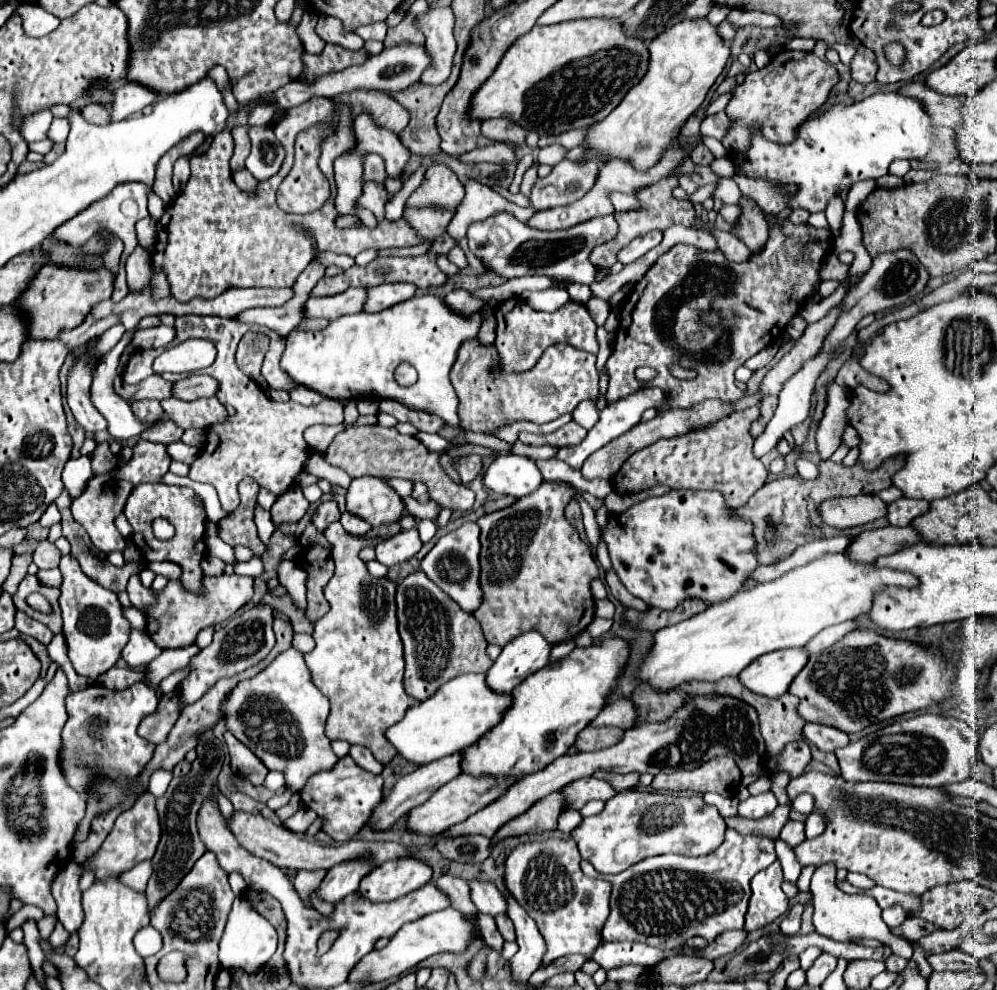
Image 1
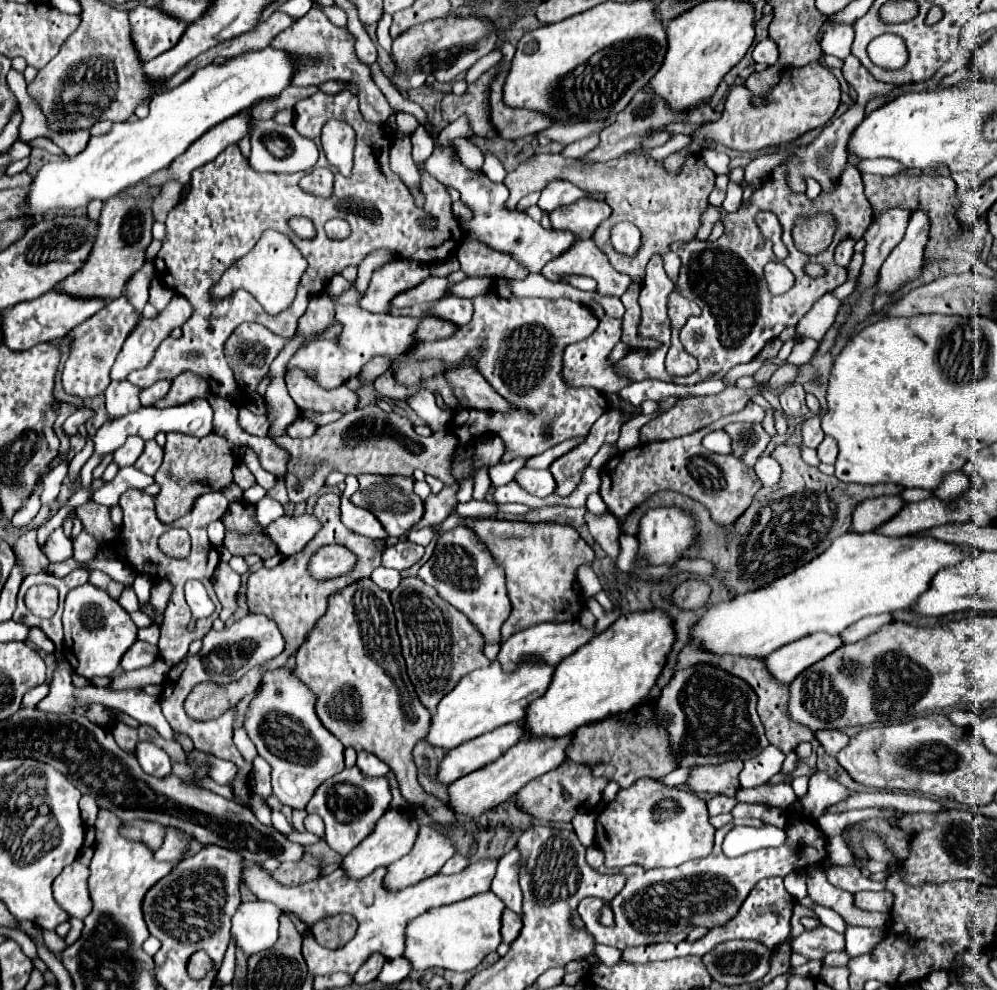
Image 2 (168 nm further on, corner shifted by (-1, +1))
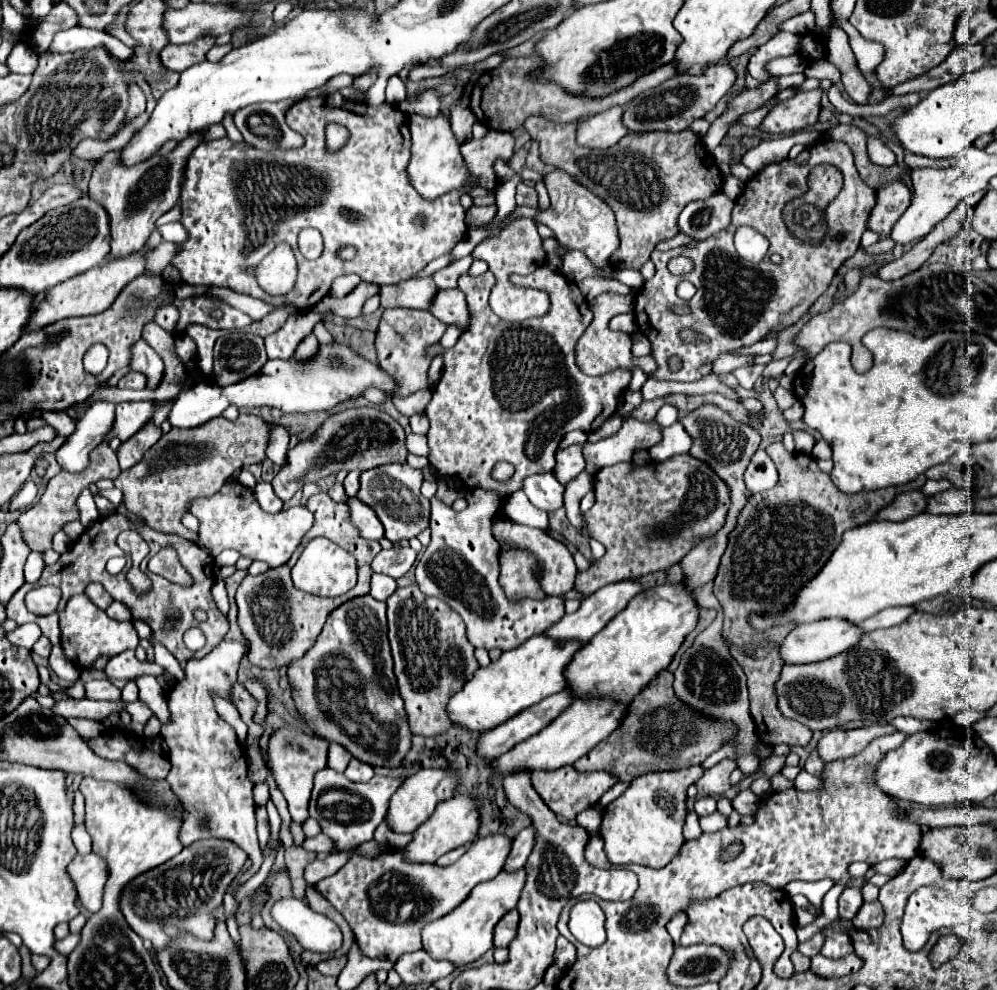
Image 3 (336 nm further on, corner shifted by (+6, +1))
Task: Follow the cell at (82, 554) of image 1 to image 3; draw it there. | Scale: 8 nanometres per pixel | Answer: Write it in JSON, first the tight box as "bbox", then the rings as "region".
{"bbox":[85,584,113,610],"region":[[[89,584],[87,590],[85,590],[85,596],[87,596],[97,608],[101,608],[101,610],[105,610],[105,608],[113,602],[111,596],[105,592],[105,588],[103,588],[101,584]]]}

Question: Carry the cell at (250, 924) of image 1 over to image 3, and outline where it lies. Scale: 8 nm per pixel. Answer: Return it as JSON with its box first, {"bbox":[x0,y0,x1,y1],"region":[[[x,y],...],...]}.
{"bbox":[271,898,341,954],"region":[[[285,898],[275,902],[271,914],[287,932],[297,938],[303,950],[333,954],[341,948],[339,926],[327,916],[313,912],[305,902],[297,898]]]}

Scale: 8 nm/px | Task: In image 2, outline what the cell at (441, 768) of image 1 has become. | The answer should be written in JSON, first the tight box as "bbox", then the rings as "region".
{"bbox":[438,724,522,784],"region":[[[506,724],[502,728],[496,728],[494,732],[488,732],[484,736],[478,736],[474,740],[468,740],[466,744],[460,744],[458,748],[448,750],[444,760],[438,766],[438,782],[440,784],[452,784],[454,780],[490,764],[506,748],[514,746],[522,736],[522,724]]]}

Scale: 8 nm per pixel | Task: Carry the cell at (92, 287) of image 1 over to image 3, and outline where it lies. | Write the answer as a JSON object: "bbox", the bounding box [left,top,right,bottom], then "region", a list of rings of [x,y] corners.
{"bbox":[87,132,205,260],"region":[[[199,132],[199,136],[189,136],[187,140],[183,140],[183,144],[177,144],[175,150],[167,156],[153,156],[143,164],[135,164],[135,168],[123,168],[123,164],[115,164],[117,150],[107,152],[95,162],[99,164],[99,168],[93,168],[87,194],[99,204],[103,204],[111,218],[111,252],[107,260],[123,258],[143,248],[155,228],[155,220],[179,202],[185,160],[203,142],[203,134],[205,132]]]}

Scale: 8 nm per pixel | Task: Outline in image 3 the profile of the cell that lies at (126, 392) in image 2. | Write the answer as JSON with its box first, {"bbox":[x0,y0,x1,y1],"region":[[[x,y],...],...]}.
{"bbox":[55,402,115,472],"region":[[[97,402],[93,404],[85,416],[77,422],[75,432],[67,438],[67,442],[55,452],[57,464],[65,472],[83,472],[87,468],[89,452],[101,444],[111,430],[115,420],[115,404]]]}

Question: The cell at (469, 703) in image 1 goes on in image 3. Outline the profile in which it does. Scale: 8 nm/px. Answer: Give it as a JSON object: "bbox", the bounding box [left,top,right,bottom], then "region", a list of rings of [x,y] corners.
{"bbox":[447,634,581,730],"region":[[[535,634],[525,644],[503,652],[497,662],[479,668],[463,690],[449,700],[447,714],[451,722],[461,724],[467,730],[491,730],[543,698],[561,692],[569,684],[565,678],[565,666],[581,646],[579,640],[557,642],[547,634]]]}

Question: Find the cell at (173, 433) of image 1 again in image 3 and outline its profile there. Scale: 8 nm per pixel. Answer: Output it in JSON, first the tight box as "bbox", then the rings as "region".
{"bbox":[115,414,271,542],"region":[[[239,414],[237,420],[225,420],[225,418],[215,418],[209,420],[207,424],[201,424],[199,428],[171,428],[167,434],[163,434],[159,438],[157,444],[153,444],[143,460],[139,464],[135,464],[131,470],[125,470],[119,474],[119,478],[115,480],[115,486],[123,492],[125,498],[125,508],[133,514],[139,514],[147,520],[147,526],[157,530],[157,532],[165,532],[165,534],[179,534],[183,538],[189,538],[192,542],[197,542],[197,534],[183,528],[181,524],[181,516],[187,512],[187,504],[193,498],[199,496],[213,496],[215,492],[219,492],[219,488],[225,484],[227,476],[231,476],[231,472],[235,472],[235,468],[243,468],[243,466],[251,466],[251,464],[261,464],[267,454],[265,448],[269,444],[269,434],[271,434],[271,424],[265,424],[259,416],[253,414]]]}

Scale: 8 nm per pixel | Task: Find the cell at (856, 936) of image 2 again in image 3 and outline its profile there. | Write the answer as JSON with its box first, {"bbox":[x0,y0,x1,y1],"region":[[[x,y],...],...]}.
{"bbox":[785,878,835,914],"region":[[[831,878],[817,880],[817,882],[799,882],[799,880],[797,880],[797,882],[789,882],[789,884],[785,886],[785,892],[787,892],[789,896],[795,896],[795,894],[807,896],[811,904],[819,906],[822,914],[821,900],[823,900],[823,896],[827,894],[827,890],[829,890],[833,884],[835,884],[835,882],[833,882]]]}

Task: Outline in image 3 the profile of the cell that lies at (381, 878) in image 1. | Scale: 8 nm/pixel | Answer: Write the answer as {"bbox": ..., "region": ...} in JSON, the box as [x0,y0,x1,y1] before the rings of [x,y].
{"bbox":[405,794,481,862],"region":[[[459,794],[447,802],[441,802],[431,818],[427,818],[415,832],[411,844],[405,848],[405,858],[409,862],[437,862],[439,856],[447,854],[453,848],[471,844],[477,838],[477,830],[481,824],[479,814],[481,802],[471,794]]]}

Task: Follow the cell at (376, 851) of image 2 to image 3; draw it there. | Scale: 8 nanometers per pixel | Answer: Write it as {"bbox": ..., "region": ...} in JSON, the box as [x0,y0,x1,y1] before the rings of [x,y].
{"bbox":[387,768,457,832],"region":[[[423,768],[417,774],[409,776],[403,786],[393,794],[387,820],[393,832],[415,832],[419,824],[423,824],[433,812],[439,802],[445,802],[457,794],[457,778],[451,770],[445,768]]]}

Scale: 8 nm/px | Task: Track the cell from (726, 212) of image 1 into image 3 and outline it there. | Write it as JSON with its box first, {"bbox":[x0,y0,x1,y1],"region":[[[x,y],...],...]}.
{"bbox":[723,174,743,200],"region":[[[729,174],[725,178],[725,182],[723,182],[723,194],[727,194],[731,200],[735,200],[741,190],[743,190],[743,182],[739,178],[735,178],[735,176]]]}

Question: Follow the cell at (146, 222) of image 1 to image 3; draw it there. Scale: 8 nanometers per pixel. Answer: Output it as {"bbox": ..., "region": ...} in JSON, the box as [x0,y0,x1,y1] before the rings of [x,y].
{"bbox":[159,222,187,242],"region":[[[169,222],[169,224],[161,226],[159,232],[161,232],[163,240],[169,240],[169,242],[185,242],[187,240],[187,232],[181,222]]]}

